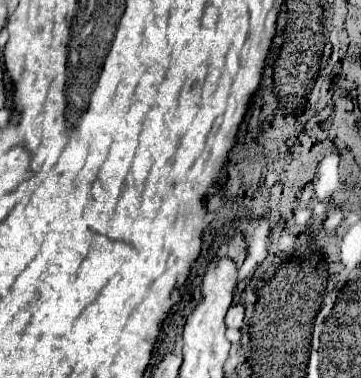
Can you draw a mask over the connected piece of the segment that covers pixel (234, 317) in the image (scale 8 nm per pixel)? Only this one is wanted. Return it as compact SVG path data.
M238 303L238 305L230 307L230 311L226 313L226 325L240 329L242 323L244 323L244 305Z

